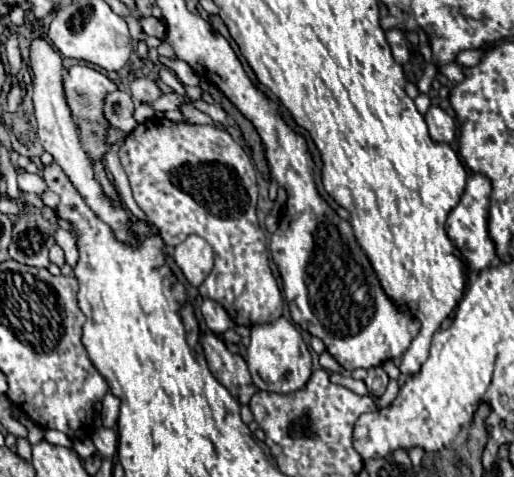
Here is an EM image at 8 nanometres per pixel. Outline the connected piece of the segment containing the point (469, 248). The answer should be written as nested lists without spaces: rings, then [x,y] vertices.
[[[473,174],[467,180],[465,192],[459,200],[459,204],[449,212],[447,222],[445,222],[445,230],[447,236],[453,240],[453,244],[461,250],[461,256],[467,262],[467,270],[469,272],[481,272],[489,266],[495,264],[497,254],[495,254],[495,246],[489,238],[487,232],[487,208],[489,208],[489,194],[491,194],[491,182],[485,176],[477,176]]]

